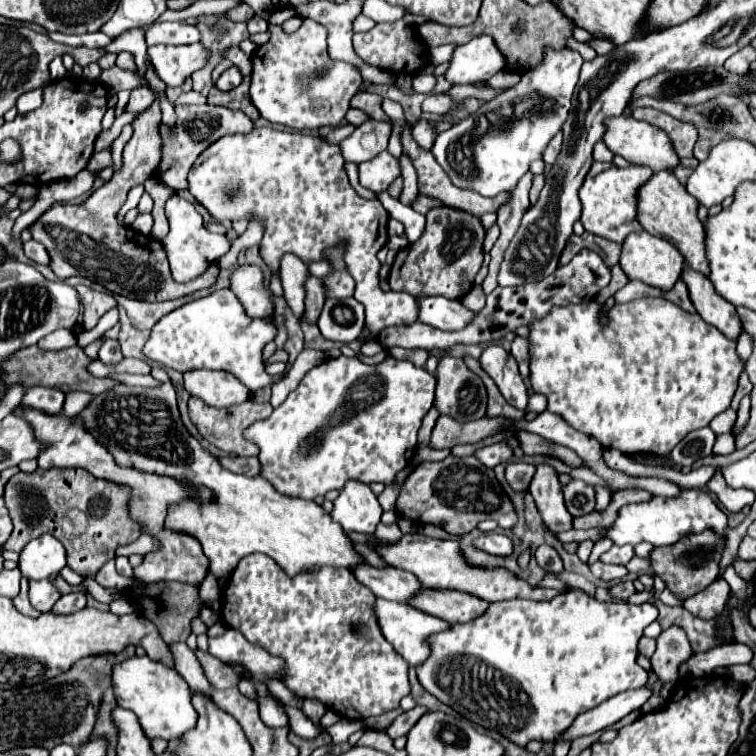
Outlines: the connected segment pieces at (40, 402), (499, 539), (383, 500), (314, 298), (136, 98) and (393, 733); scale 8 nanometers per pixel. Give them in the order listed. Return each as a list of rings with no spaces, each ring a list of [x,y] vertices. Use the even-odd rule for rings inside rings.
[[[30,388],[26,390],[20,408],[32,408],[32,410],[40,410],[44,414],[58,414],[62,412],[62,404],[64,404],[64,392],[56,390],[56,388]]]
[[[498,532],[482,534],[472,544],[478,550],[484,550],[486,554],[492,554],[492,556],[512,556],[512,552],[514,552],[514,540],[506,534],[498,534]]]
[[[393,484],[386,486],[382,494],[377,498],[384,511],[389,511],[395,508],[396,498],[400,493],[401,485]]]
[[[310,275],[304,282],[304,290],[306,290],[306,308],[302,314],[302,320],[306,320],[308,324],[316,324],[318,320],[318,312],[324,306],[324,286],[322,280],[314,278]]]
[[[148,88],[132,90],[130,100],[128,100],[128,104],[126,104],[124,112],[140,112],[140,110],[144,110],[150,102],[154,102],[154,98],[152,98],[152,92],[150,92]]]
[[[416,706],[414,710],[400,714],[400,716],[392,722],[392,726],[386,730],[388,736],[390,736],[392,740],[398,738],[398,736],[406,736],[406,734],[410,732],[410,728],[416,724],[416,720],[420,720],[420,716],[424,716],[426,712],[430,712],[430,710],[424,708],[424,706]]]

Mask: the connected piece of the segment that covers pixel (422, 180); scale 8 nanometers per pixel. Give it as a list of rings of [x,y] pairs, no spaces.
[[[408,124],[404,126],[404,132],[402,132],[402,148],[404,152],[410,154],[414,168],[418,170],[420,192],[428,192],[428,196],[436,196],[448,206],[458,206],[476,216],[482,216],[484,212],[498,212],[498,208],[508,200],[508,194],[504,192],[496,196],[496,200],[484,200],[484,196],[480,196],[474,190],[454,186],[450,176],[440,168],[440,164],[436,164],[432,152],[424,152],[414,142]]]

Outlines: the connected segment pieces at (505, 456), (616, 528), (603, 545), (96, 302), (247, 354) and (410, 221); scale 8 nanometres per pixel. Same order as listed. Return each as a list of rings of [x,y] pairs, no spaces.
[[[500,442],[500,444],[492,444],[492,446],[486,446],[482,450],[478,450],[474,454],[482,464],[486,464],[488,468],[494,468],[498,464],[504,464],[504,462],[510,462],[510,458],[514,456],[512,448],[508,446],[508,442]]]
[[[682,490],[682,496],[678,498],[664,498],[654,496],[648,502],[640,504],[628,504],[618,512],[616,522],[612,524],[608,538],[614,540],[616,546],[624,544],[638,544],[638,542],[650,542],[652,546],[668,546],[680,540],[686,534],[692,532],[704,532],[706,528],[714,528],[722,536],[726,534],[726,514],[716,506],[716,502],[698,490]]]
[[[603,538],[599,541],[596,541],[587,564],[590,565],[598,561],[600,556],[604,552],[608,551],[612,546],[613,546],[613,542],[608,538]]]
[[[76,286],[80,302],[84,306],[84,324],[98,324],[98,320],[110,310],[116,308],[116,300],[108,294],[96,292],[88,286]]]
[[[226,288],[162,316],[154,324],[150,338],[142,348],[142,354],[178,372],[192,368],[230,372],[246,388],[256,392],[258,388],[274,384],[282,378],[280,374],[268,376],[262,366],[262,348],[268,344],[268,340],[274,340],[274,336],[276,328],[272,320],[248,320],[244,308],[240,308],[240,302],[236,300],[236,296],[232,296],[232,290]]]
[[[380,192],[380,194],[376,194],[376,198],[382,202],[382,206],[390,212],[392,218],[400,220],[406,226],[406,236],[408,236],[410,244],[416,242],[422,236],[422,232],[426,228],[426,218],[424,216],[414,212],[410,206],[402,204],[398,198],[392,198],[388,192]]]

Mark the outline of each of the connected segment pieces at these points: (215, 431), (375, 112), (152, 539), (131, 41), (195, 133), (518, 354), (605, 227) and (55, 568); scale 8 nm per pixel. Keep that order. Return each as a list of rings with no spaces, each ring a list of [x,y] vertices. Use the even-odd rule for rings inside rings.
[[[190,398],[188,400],[188,412],[190,412],[190,420],[192,424],[198,428],[198,432],[202,434],[204,440],[208,440],[210,444],[214,444],[216,448],[228,452],[228,454],[236,454],[236,456],[258,456],[258,446],[248,442],[244,438],[244,430],[254,424],[256,420],[262,420],[262,418],[268,418],[272,414],[272,404],[270,402],[252,402],[252,400],[246,400],[242,404],[236,404],[236,406],[230,406],[230,408],[212,408],[208,404],[204,404],[200,398]]]
[[[358,92],[358,94],[350,100],[350,106],[352,106],[352,108],[364,110],[364,112],[366,112],[370,118],[374,118],[374,120],[390,120],[390,118],[382,112],[380,104],[382,104],[382,98],[380,98],[378,94],[370,94],[370,92]]]
[[[140,536],[136,542],[128,544],[128,546],[120,546],[116,550],[116,556],[130,556],[130,554],[150,554],[156,552],[156,548],[160,548],[160,540],[156,536]]]
[[[132,28],[124,34],[120,34],[118,38],[114,38],[108,46],[104,46],[106,52],[122,52],[128,50],[136,56],[136,68],[140,72],[140,76],[146,74],[146,42],[144,42],[144,30],[142,28]]]
[[[176,106],[176,124],[170,128],[160,122],[158,130],[162,136],[162,158],[158,168],[154,170],[154,178],[164,182],[166,186],[178,190],[188,190],[188,172],[196,158],[218,138],[226,134],[248,134],[254,128],[252,120],[244,112],[236,112],[222,106]]]
[[[516,336],[514,342],[512,342],[510,354],[512,354],[512,356],[516,358],[516,362],[518,362],[520,376],[522,376],[522,378],[528,378],[528,360],[530,360],[530,356],[528,356],[528,340]]]
[[[614,164],[610,166],[592,166],[592,170],[586,174],[586,180],[580,188],[580,202],[582,202],[582,226],[586,232],[602,236],[612,242],[624,242],[624,238],[630,232],[638,232],[640,224],[636,220],[636,192],[644,180],[652,176],[652,170],[648,166],[636,166],[630,164],[626,168],[618,168]]]
[[[42,534],[22,550],[18,566],[26,578],[50,578],[66,566],[66,550],[52,534]]]

